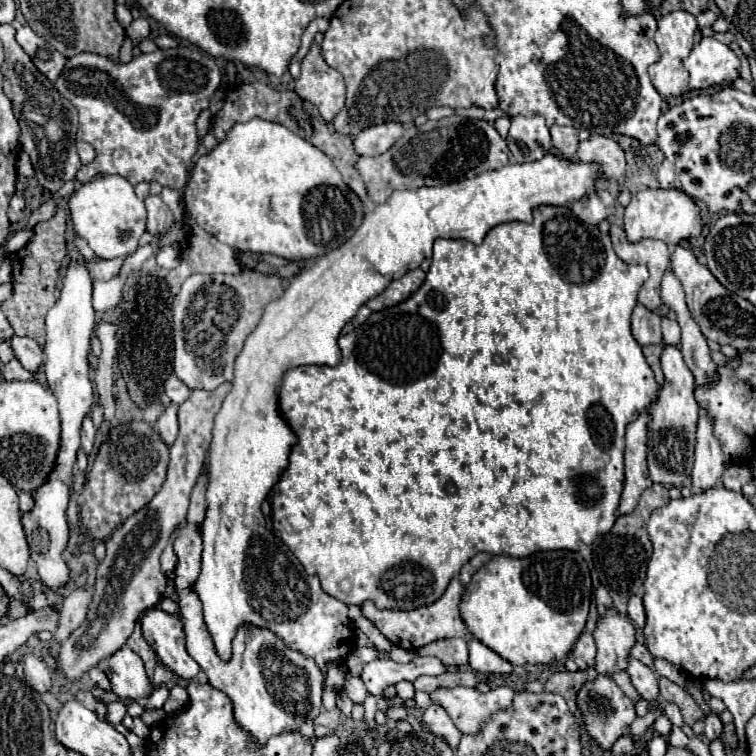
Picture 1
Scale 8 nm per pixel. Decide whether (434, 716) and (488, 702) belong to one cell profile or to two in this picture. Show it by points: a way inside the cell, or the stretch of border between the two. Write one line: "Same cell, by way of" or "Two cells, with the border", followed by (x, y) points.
Two cells, with the border (432, 703), (445, 709), (451, 721), (454, 721), (455, 727), (462, 734)

